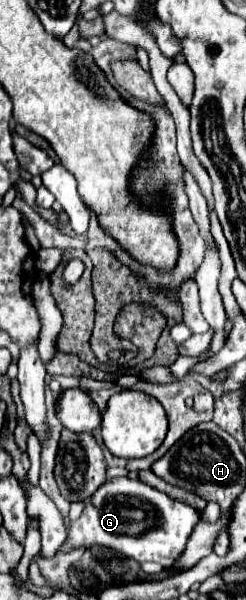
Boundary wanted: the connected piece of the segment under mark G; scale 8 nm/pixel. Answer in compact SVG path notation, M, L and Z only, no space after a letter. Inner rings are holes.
M115 478L111 482L105 482L91 500L87 500L87 506L79 520L71 522L69 528L69 540L61 546L61 550L77 548L77 546L93 546L103 544L111 550L123 552L125 556L137 560L137 562L159 562L165 568L171 568L179 554L187 546L187 538L191 536L193 528L201 520L201 514L179 502L169 498L167 494L131 478ZM143 518L153 518L155 522L143 522Z

